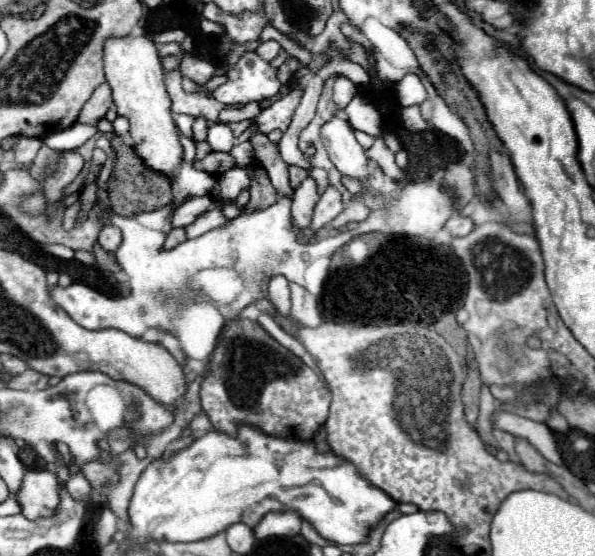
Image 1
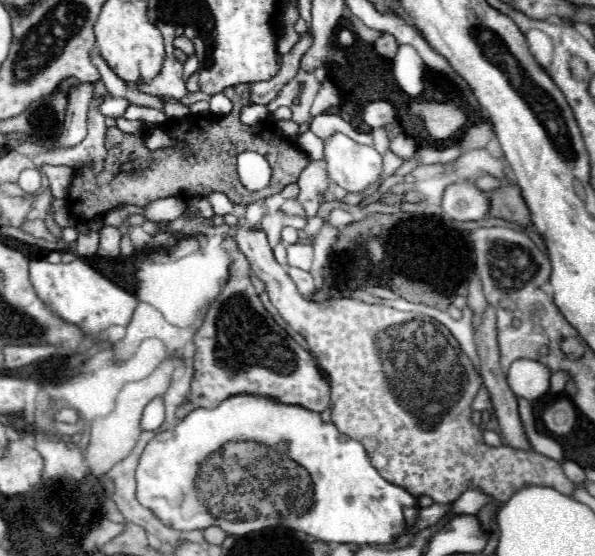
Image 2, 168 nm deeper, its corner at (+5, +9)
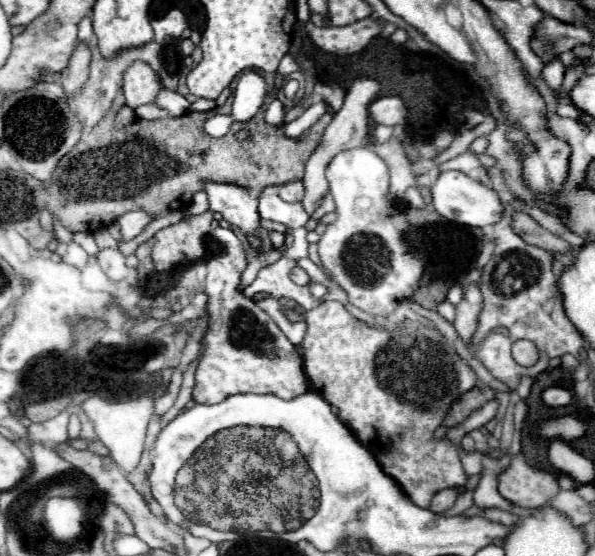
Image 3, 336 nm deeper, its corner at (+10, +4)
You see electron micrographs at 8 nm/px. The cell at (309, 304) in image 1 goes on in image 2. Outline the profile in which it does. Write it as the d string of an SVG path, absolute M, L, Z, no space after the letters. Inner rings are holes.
M288 268L288 274L294 280L294 284L300 290L300 294L304 298L312 298L312 294L314 294L314 280L312 280L310 272L304 272L300 268Z

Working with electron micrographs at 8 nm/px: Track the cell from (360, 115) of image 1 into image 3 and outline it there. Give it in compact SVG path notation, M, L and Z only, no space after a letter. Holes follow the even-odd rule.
M379 97L369 105L369 115L375 125L397 127L405 123L407 107L399 97Z

